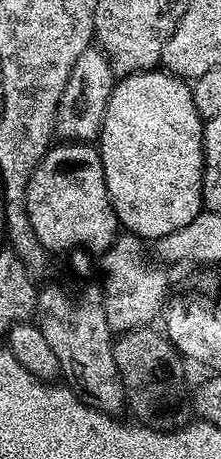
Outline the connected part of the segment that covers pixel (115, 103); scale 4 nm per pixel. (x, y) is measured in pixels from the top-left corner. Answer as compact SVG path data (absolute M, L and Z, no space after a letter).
M155 67L145 73L125 74L115 84L104 111L100 152L110 202L114 214L118 216L119 226L125 232L134 233L143 239L167 237L180 231L180 227L188 227L188 223L192 223L192 219L203 212L203 128L204 119L196 111L194 90L183 78Z

